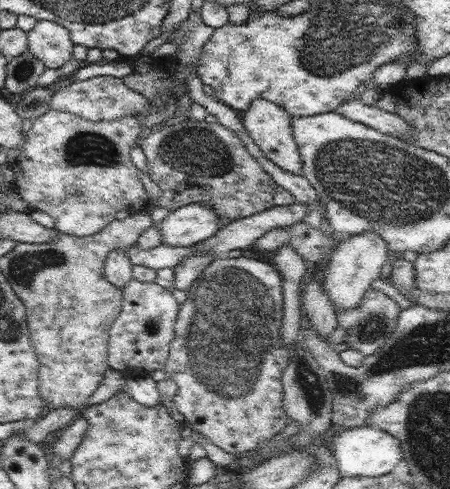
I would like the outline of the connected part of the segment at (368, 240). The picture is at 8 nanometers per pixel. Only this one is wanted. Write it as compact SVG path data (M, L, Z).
M374 232L350 236L347 240L340 242L326 261L324 280L322 280L334 310L348 310L360 304L362 296L371 290L372 282L379 278L384 262L390 258L391 254L387 251L385 243Z

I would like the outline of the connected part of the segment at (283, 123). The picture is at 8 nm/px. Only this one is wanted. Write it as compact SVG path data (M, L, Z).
M257 99L252 101L249 110L242 119L244 129L248 132L252 141L260 148L260 151L265 154L265 158L276 164L285 172L302 175L303 161L297 143L293 138L293 118L290 117L284 108L273 104L268 100Z

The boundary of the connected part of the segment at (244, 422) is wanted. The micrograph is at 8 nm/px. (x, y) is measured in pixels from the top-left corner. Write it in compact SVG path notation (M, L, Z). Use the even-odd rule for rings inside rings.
M227 256L215 257L212 263L204 269L204 272L194 281L194 284L186 291L187 299L180 304L178 318L175 324L175 333L172 343L170 343L170 352L164 371L177 385L178 392L174 395L173 401L180 414L184 415L192 430L199 431L212 444L216 444L230 454L240 455L248 450L257 449L262 443L270 441L273 436L282 432L290 420L283 407L283 385L281 382L282 371L288 365L292 352L290 345L284 346L280 338L280 327L284 318L284 300L282 294L283 278L278 269L272 267L269 263L259 259L240 256L237 258L228 258Z

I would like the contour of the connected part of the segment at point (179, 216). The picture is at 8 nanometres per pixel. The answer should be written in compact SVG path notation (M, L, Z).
M204 203L187 204L170 211L170 214L158 223L161 236L163 237L163 244L167 246L188 247L206 241L210 236L214 236L216 232L220 231L221 218L218 211L212 205Z

